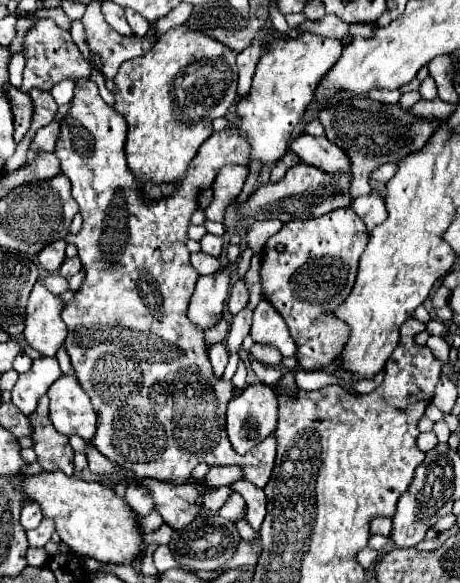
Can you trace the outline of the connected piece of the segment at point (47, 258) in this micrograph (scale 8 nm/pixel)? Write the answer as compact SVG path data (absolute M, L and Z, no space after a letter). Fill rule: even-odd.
M59 240L59 242L53 242L51 246L45 246L37 258L39 258L39 264L47 270L47 272L57 272L59 266L63 264L65 260L65 240Z

